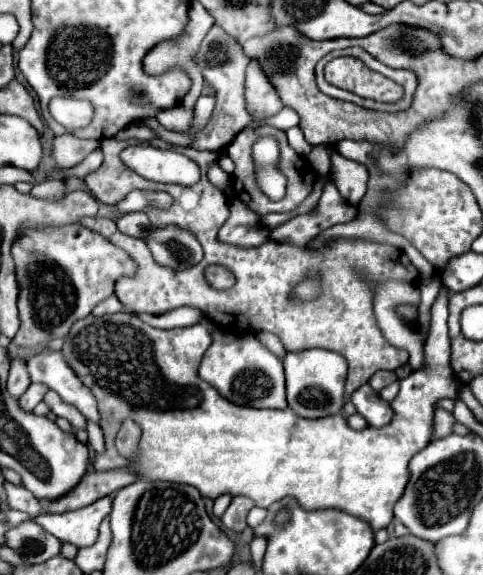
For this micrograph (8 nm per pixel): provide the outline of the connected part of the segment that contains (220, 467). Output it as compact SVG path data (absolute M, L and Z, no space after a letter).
M442 286L436 302L432 304L430 332L424 346L426 368L416 370L400 380L400 392L392 400L392 420L386 426L354 430L348 426L342 414L326 416L320 420L304 420L290 408L284 410L258 410L244 408L222 398L216 388L198 378L198 366L212 344L212 324L202 320L188 328L160 330L146 326L138 316L118 312L112 316L86 316L78 320L64 340L62 356L68 366L80 376L84 386L92 390L102 412L102 432L106 440L106 452L94 456L96 470L112 470L124 466L128 460L116 452L114 438L124 418L132 418L142 428L140 438L140 472L148 480L166 480L192 484L202 496L216 500L222 494L246 496L256 506L268 508L284 496L292 496L304 510L316 508L340 508L350 516L366 520L376 532L386 528L394 514L392 508L408 484L408 462L424 446L428 446L434 432L434 402L440 398L456 398L460 382L450 368L450 338L448 338L448 288Z

